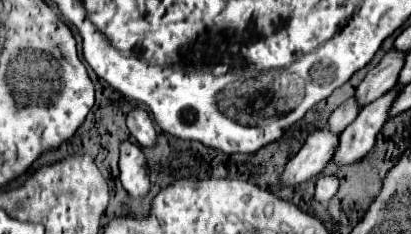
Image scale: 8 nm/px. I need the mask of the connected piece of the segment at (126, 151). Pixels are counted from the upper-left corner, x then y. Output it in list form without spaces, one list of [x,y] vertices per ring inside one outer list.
[[[121,141],[119,145],[119,179],[127,193],[135,199],[145,197],[149,191],[149,175],[143,151],[131,141]]]

